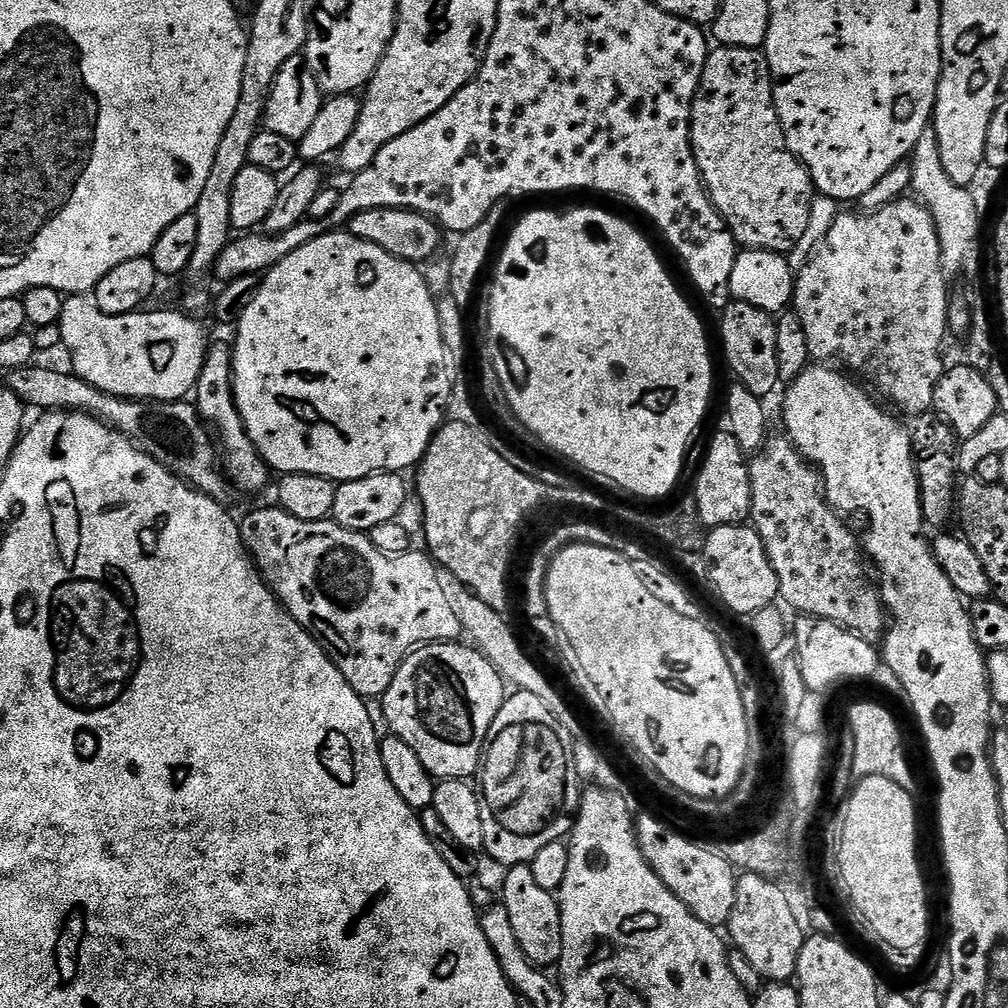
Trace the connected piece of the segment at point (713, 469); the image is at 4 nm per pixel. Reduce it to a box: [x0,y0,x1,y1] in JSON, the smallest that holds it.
[694,430,752,530]

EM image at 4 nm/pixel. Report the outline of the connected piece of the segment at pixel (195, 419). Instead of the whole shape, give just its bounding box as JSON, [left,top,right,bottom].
[6,366,226,501]

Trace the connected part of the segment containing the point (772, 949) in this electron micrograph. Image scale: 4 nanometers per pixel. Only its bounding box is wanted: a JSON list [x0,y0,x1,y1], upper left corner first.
[726,872,805,982]

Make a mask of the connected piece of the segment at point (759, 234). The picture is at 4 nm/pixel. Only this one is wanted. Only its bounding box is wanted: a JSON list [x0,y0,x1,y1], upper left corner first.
[692,46,814,253]

